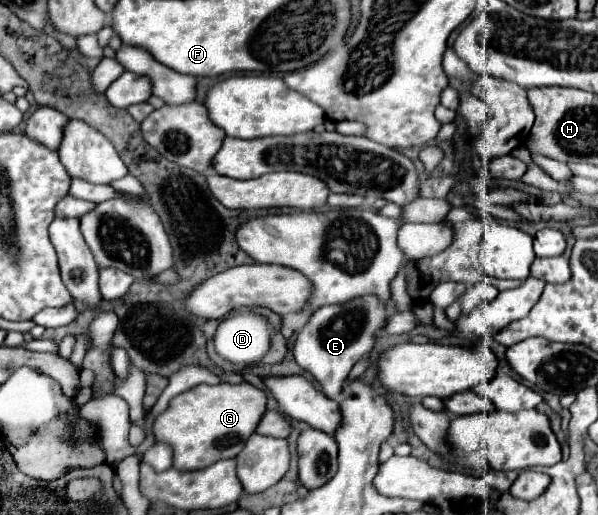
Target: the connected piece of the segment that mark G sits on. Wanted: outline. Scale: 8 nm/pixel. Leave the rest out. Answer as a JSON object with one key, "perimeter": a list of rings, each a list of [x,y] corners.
{"perimeter":[[[223,383],[223,385],[197,385],[181,395],[177,395],[175,399],[171,399],[169,407],[159,413],[153,421],[153,435],[155,441],[159,443],[167,443],[173,449],[173,467],[179,471],[195,471],[199,467],[209,467],[211,463],[219,461],[219,459],[231,459],[235,457],[245,441],[249,439],[249,435],[255,431],[257,423],[261,421],[263,413],[265,413],[265,393],[249,383],[241,383],[241,385],[231,385],[231,383]]]}

